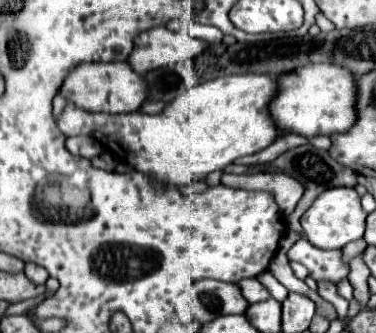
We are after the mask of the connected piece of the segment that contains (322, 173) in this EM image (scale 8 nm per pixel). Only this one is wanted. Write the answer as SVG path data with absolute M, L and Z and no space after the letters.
M302 145L302 147L290 149L290 151L282 153L276 161L266 163L266 165L248 167L248 171L250 171L250 169L252 169L252 171L276 171L276 173L286 173L286 175L290 175L290 177L294 177L296 181L302 183L302 187L304 187L304 195L302 195L302 199L298 201L294 213L286 217L288 229L300 233L300 237L304 237L304 233L302 233L302 225L300 225L300 217L304 215L304 211L312 205L312 201L314 201L322 191L326 191L326 189L330 189L330 187L340 187L340 185L344 185L344 187L356 187L356 185L358 185L358 181L356 181L356 173L350 171L350 167L342 167L342 163L334 161L334 159L330 157L328 151L320 151L320 149L312 147L312 145Z

